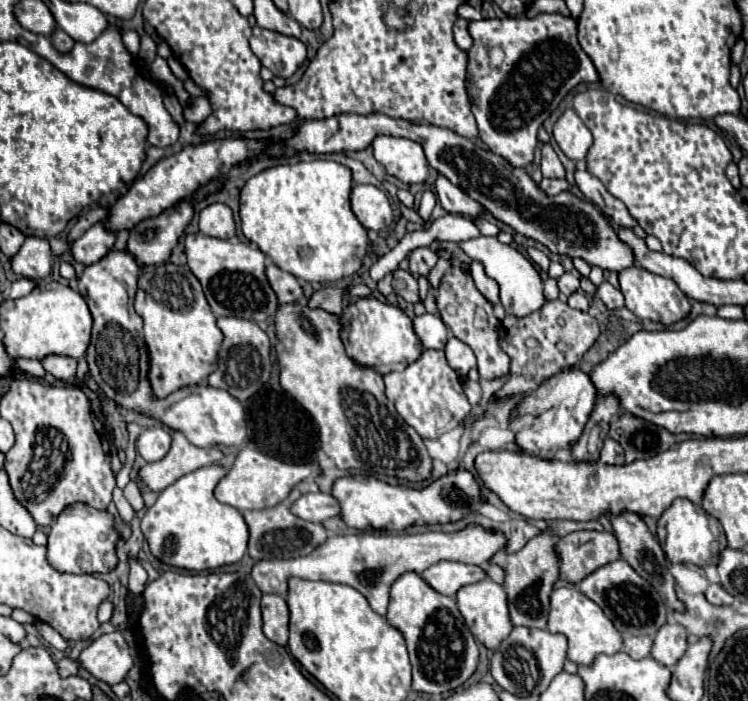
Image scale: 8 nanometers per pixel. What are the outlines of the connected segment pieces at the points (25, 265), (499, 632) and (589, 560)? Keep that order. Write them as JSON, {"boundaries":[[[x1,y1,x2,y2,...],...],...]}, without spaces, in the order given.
{"boundaries":[[[28,236,22,248,12,256,12,270,30,280,46,278,52,270,52,250,48,240]],[[484,578,482,582,474,582,468,586,462,586,458,590,458,608,466,620,466,626,474,634,478,642,482,642,488,650,496,650,500,642,510,634,510,616,508,616,508,602,506,592,500,584,496,584,490,578]],[[580,530,570,532,556,540,556,556,558,556,560,580,576,584,586,574,594,572,598,566,618,560,620,550,618,540,612,532]]]}

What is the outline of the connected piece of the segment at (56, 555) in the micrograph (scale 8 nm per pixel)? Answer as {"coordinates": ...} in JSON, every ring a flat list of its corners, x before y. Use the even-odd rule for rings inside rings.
{"coordinates":[[82,502,68,506,54,522,48,532,48,562,58,572,72,574,94,574,94,572,110,572,118,564,116,558,116,542,118,532,114,530,114,518,108,512,94,510]]}

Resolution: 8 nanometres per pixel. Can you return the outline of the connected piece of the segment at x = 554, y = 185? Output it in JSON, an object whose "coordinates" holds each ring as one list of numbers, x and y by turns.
{"coordinates":[[544,178,544,180,540,182,540,188,542,188,546,194,556,196,556,194,568,190,570,184,566,182,566,178]]}

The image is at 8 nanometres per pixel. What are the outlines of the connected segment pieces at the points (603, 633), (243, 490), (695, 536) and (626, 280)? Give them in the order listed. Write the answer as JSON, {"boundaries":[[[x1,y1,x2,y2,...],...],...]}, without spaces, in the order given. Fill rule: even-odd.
{"boundaries":[[[566,586,552,592,548,630,552,634,564,634,568,638,568,660,576,664,590,666,598,654,616,654,622,650,622,638,618,630,614,630,614,624,604,616,602,608,590,602,590,598,586,598,582,592,578,592,576,586]],[[242,448,238,452,238,458,232,464,228,476,224,480,220,480,214,494,220,502,230,504,238,510,264,510,264,508,272,508,272,506,284,502,288,498,290,490,294,486,298,486,302,480,306,480,310,474,322,476,322,468,318,462,292,464,292,462,282,462,278,458,262,454,260,450]],[[676,498,670,508,666,508,660,518,658,518,658,528,656,528,658,542,666,554,666,558,672,564,694,564,694,566,716,566,718,564,718,554,726,548,726,536,720,528,720,532,712,530,708,514,702,510,702,506,686,500,686,498]],[[632,266,632,268,622,270,618,274,618,280,620,280,620,290,626,298,626,308,642,320,652,320,652,322,660,322,664,326,672,326,690,314,692,304,690,304,688,296,670,278,662,278,640,266]]]}

